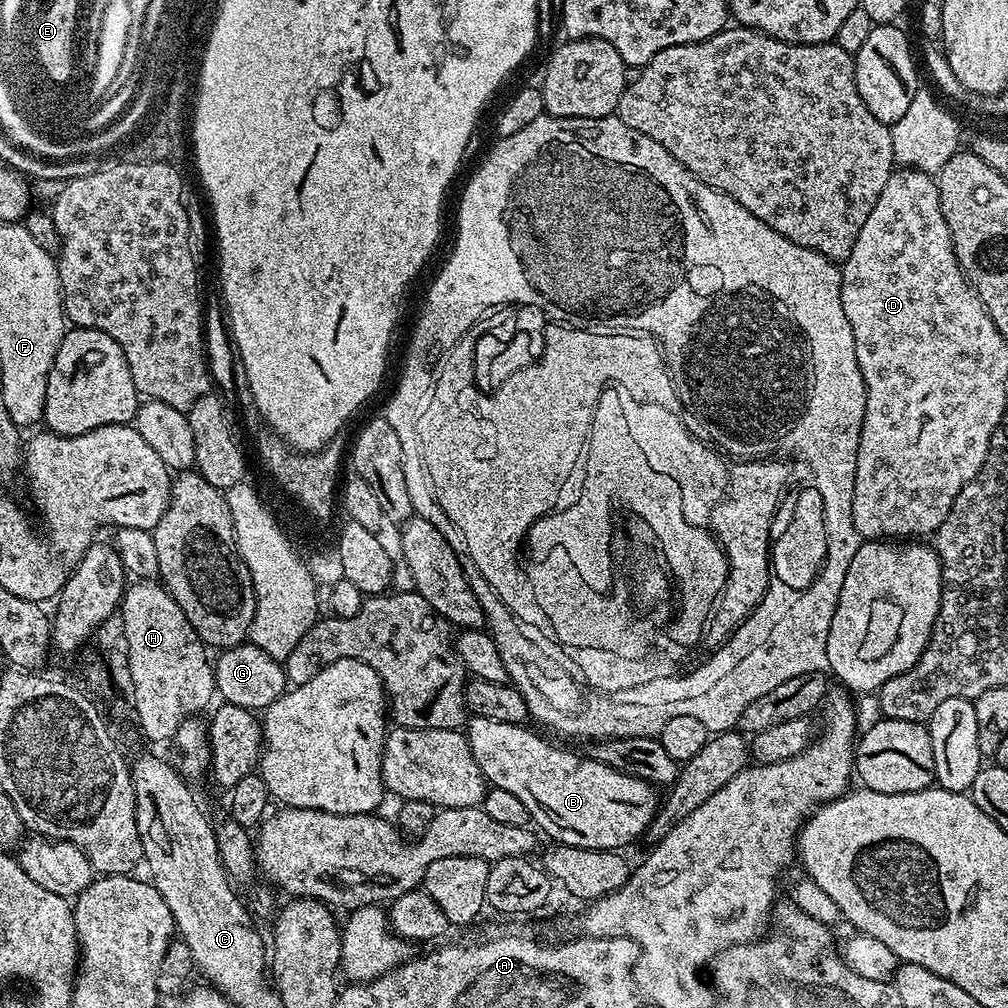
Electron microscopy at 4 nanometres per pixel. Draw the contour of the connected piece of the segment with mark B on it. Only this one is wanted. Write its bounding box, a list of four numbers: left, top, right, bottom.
[466,716,658,850]

